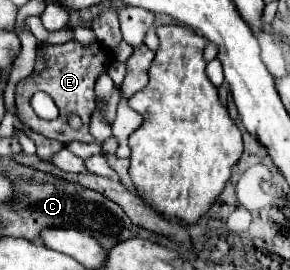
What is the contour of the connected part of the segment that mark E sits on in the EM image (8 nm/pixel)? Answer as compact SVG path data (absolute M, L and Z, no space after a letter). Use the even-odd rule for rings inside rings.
M76 41L70 43L62 43L62 45L44 45L42 53L46 55L46 71L40 71L38 75L30 75L22 81L16 83L16 107L18 107L18 117L22 119L22 123L26 123L28 127L40 131L42 135L56 139L60 143L70 143L70 141L80 141L80 143L92 143L94 137L88 131L90 125L90 115L94 111L94 83L96 79L108 71L108 55L102 49L102 45L94 43L92 47L82 47ZM36 91L44 91L48 93L54 103L60 109L60 119L54 121L44 121L40 117L36 117L36 113L30 107L30 99ZM68 113L78 113L82 119L82 129L80 131L72 131L66 123L66 115Z

